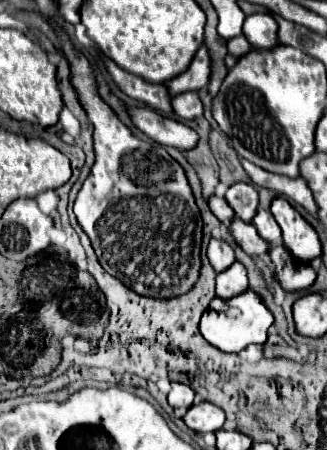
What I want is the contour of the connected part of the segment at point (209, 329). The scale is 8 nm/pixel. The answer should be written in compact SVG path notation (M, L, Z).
M246 291L234 299L214 299L200 319L202 337L224 353L240 353L248 345L264 343L266 331L274 323L272 313L264 307L262 299L252 291Z

